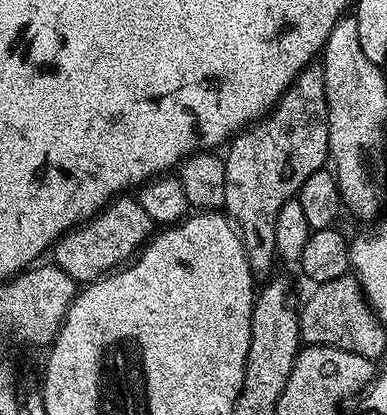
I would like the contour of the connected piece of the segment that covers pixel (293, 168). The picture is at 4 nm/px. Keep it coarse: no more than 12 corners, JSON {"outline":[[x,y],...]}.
{"outline":[[322,67],[226,145],[223,208],[251,275],[277,210],[328,163]]}

